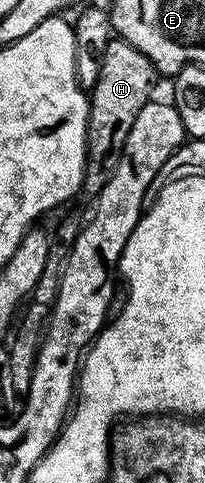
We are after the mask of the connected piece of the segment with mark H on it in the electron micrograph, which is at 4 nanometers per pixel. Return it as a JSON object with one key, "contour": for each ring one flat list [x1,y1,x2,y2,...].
{"contour":[[120,38,110,40,107,54,103,54,99,82,95,82,95,86,88,93,89,121,85,169,80,191,82,197,97,197,103,186,107,186,111,174,115,174,115,166,119,166,119,158,127,142,127,134,131,134,131,126,135,126,135,118,139,118,139,110,143,110,143,106,149,103,154,95,153,83,156,80,159,80,159,73,147,58,147,54,135,50,135,46,131,46,131,42,126,40]]}

